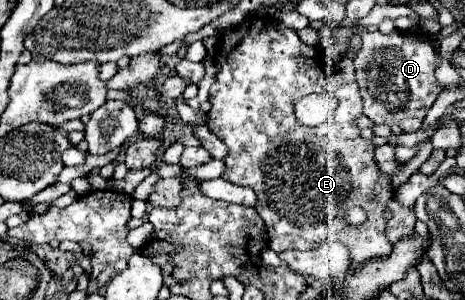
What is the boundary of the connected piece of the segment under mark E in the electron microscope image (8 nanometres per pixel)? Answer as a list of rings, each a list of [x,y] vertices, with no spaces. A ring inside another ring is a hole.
[[[248,19],[244,21],[240,27],[236,29],[230,29],[224,33],[222,37],[222,53],[218,53],[218,65],[220,65],[220,71],[210,87],[210,101],[212,101],[212,109],[208,113],[208,129],[224,141],[224,145],[228,147],[228,155],[224,159],[226,163],[226,169],[222,173],[222,179],[234,183],[234,185],[244,185],[244,187],[250,187],[254,189],[256,197],[258,197],[258,203],[256,203],[256,211],[258,215],[264,219],[266,223],[266,229],[268,229],[268,239],[270,239],[270,249],[276,251],[276,253],[282,253],[286,249],[314,249],[314,245],[318,245],[318,241],[340,241],[340,243],[346,243],[348,249],[350,249],[350,255],[352,255],[352,267],[354,265],[362,265],[362,261],[368,261],[370,257],[384,257],[386,253],[390,253],[392,245],[390,241],[386,239],[386,223],[388,219],[384,217],[384,211],[388,211],[388,201],[392,201],[392,189],[390,189],[390,183],[392,183],[392,177],[384,177],[380,175],[378,171],[378,165],[376,165],[376,159],[374,159],[374,149],[376,145],[372,141],[366,141],[360,137],[360,131],[356,131],[352,127],[350,121],[334,121],[334,125],[330,127],[306,127],[306,125],[300,125],[296,115],[294,115],[294,103],[304,97],[304,95],[310,95],[310,93],[322,93],[322,81],[326,79],[326,73],[322,71],[322,65],[318,63],[316,59],[316,49],[312,47],[306,47],[298,33],[294,29],[280,29],[276,27],[276,23],[272,23],[270,19]],[[352,207],[362,207],[368,215],[368,219],[362,223],[362,225],[348,225],[344,221],[346,213],[352,209]]]

